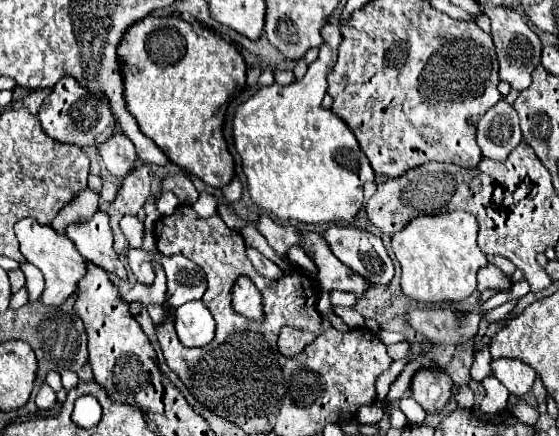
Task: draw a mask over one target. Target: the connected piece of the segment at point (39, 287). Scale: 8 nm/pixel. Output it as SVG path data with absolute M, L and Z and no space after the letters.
M23 263L23 265L21 265L21 271L23 271L25 277L27 277L27 285L25 285L25 287L27 287L27 291L29 291L29 303L39 301L41 295L43 295L43 287L45 287L43 275L39 275L37 267L31 265L31 263Z

